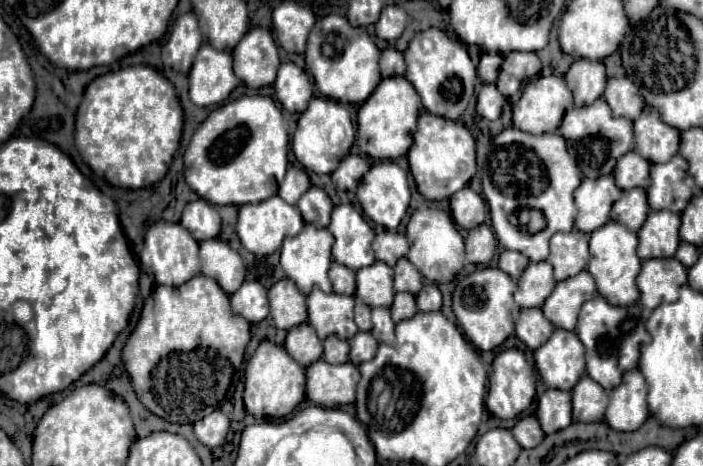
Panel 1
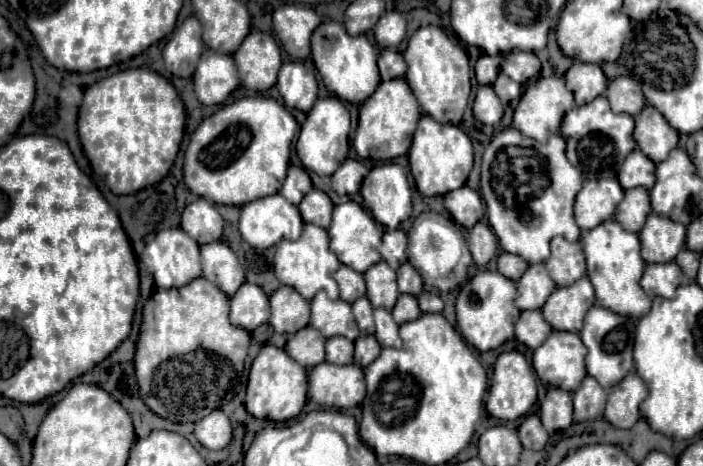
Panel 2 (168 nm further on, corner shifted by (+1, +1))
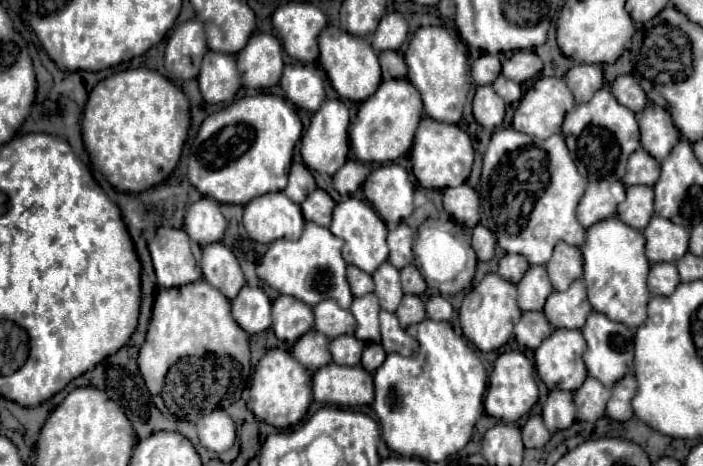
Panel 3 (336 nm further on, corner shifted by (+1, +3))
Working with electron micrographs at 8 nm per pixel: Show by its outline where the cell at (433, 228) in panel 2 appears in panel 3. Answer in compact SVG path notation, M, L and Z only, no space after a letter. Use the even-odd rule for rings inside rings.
M424 221L416 231L412 251L413 264L418 267L429 288L437 289L443 296L450 296L472 286L478 259L462 225L454 221Z

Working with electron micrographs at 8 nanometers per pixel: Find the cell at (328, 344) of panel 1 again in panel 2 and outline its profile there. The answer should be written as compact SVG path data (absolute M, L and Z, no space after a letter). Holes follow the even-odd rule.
M332 337L326 341L326 361L336 365L350 365L354 361L354 343L346 337Z

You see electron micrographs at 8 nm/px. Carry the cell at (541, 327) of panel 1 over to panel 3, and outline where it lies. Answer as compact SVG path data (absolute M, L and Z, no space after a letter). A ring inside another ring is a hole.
M542 311L522 313L522 319L514 327L516 341L528 349L536 349L550 333L552 333L552 325L548 323L548 319Z

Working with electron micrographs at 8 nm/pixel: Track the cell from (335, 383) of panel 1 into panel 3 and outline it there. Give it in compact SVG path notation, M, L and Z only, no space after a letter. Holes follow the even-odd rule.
M328 363L314 373L312 379L314 401L322 405L356 407L370 405L374 401L372 375L364 367L344 367Z

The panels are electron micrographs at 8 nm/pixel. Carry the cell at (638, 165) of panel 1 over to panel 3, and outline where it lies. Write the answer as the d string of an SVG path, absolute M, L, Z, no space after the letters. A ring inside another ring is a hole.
M636 149L626 167L624 175L624 185L654 185L656 179L660 177L660 163L652 159L644 149Z

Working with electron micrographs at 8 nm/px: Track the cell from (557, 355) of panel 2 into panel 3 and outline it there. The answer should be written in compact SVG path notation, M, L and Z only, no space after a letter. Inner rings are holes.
M554 331L536 349L536 371L548 389L576 391L586 379L582 331Z

